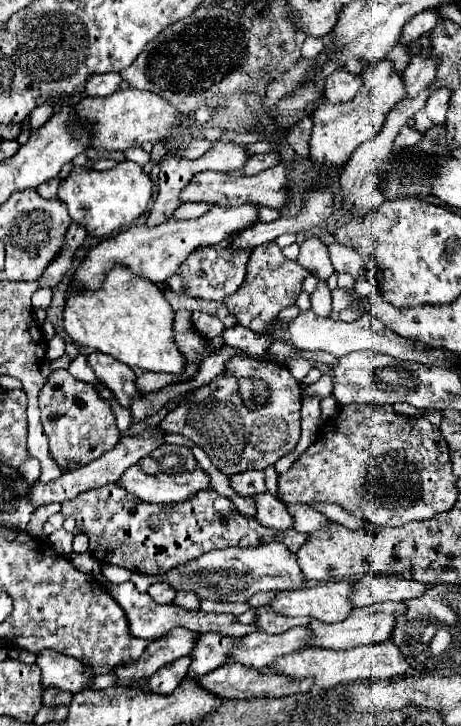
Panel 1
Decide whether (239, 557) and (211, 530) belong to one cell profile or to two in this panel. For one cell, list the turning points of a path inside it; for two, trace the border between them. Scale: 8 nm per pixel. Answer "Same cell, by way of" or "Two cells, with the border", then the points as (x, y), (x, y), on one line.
Two cells, with the border (172, 568), (198, 559), (199, 556), (211, 550), (232, 547), (252, 548), (274, 541), (286, 544), (287, 548), (294, 553)

